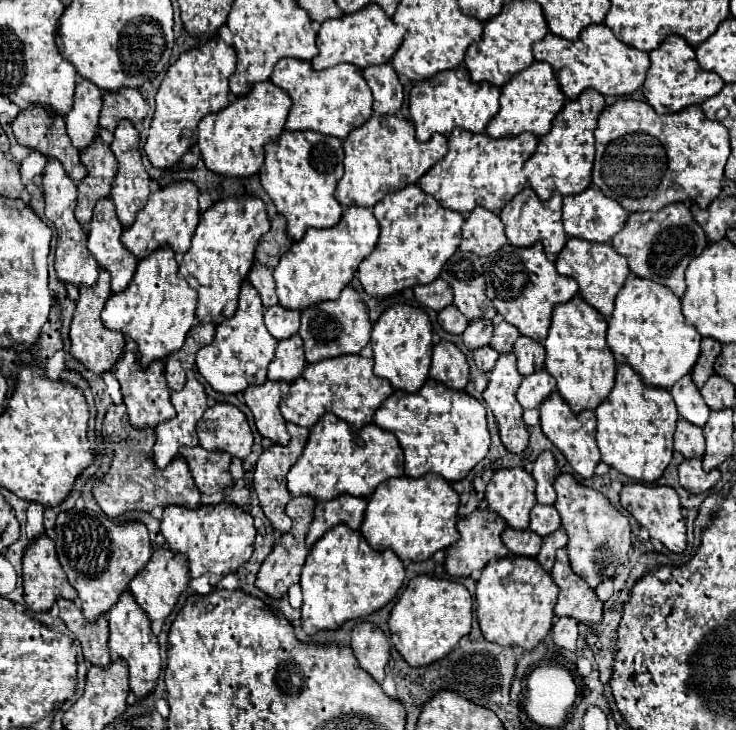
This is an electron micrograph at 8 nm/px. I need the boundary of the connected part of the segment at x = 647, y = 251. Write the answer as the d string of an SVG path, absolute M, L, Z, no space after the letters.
M672 203L656 213L630 213L624 227L612 237L612 247L628 259L630 271L638 277L670 287L678 297L684 295L684 271L688 263L708 245L704 229L694 221L684 203Z

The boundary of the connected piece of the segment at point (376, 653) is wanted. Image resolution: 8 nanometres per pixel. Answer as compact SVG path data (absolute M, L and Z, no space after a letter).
M370 621L358 623L352 629L352 649L360 667L366 669L378 683L382 683L390 657L390 643L384 631Z

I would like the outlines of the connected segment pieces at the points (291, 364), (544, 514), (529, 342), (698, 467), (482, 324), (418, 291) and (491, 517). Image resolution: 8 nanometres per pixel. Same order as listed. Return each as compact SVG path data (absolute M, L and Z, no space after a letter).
M292 335L290 339L280 339L276 347L276 355L268 365L268 377L270 379L286 379L294 381L298 375L302 375L306 367L304 359L304 343L300 335Z
M534 505L530 511L530 529L538 535L550 535L560 527L560 515L554 505Z
M520 335L514 343L514 355L518 357L518 371L530 375L544 367L544 345L526 335Z
M698 457L684 459L678 465L678 475L680 475L680 485L684 489L688 489L690 493L700 493L700 491L712 489L720 479L720 471L718 469L704 471L702 459L698 459Z
M478 319L478 321L470 321L466 331L462 333L462 341L464 345L474 351L478 347L484 347L490 343L490 337L492 337L492 321L490 319Z
M434 279L432 283L428 283L428 285L416 285L414 287L414 295L416 295L416 299L422 303L422 305L426 305L426 307L430 307L430 309L434 309L434 311L440 311L440 309L444 309L444 307L448 307L450 303L452 303L452 299L454 299L454 295L452 295L452 289L448 287L448 283L444 281L444 279Z
M478 509L476 515L482 517L482 521L470 521L470 519L460 519L458 521L458 531L460 539L446 549L446 571L450 575L470 575L474 569L482 569L490 559L502 559L510 551L502 543L502 531L506 529L506 521L496 521L498 513L490 509Z

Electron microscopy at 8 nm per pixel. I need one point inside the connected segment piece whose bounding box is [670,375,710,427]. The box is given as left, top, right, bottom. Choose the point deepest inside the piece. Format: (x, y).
(691, 406)

